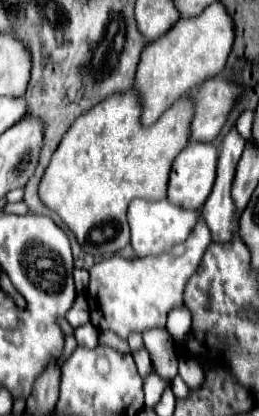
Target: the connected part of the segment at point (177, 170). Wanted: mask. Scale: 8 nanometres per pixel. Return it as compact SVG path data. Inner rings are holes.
M191 141L173 161L167 199L183 209L199 209L215 181L217 147Z

